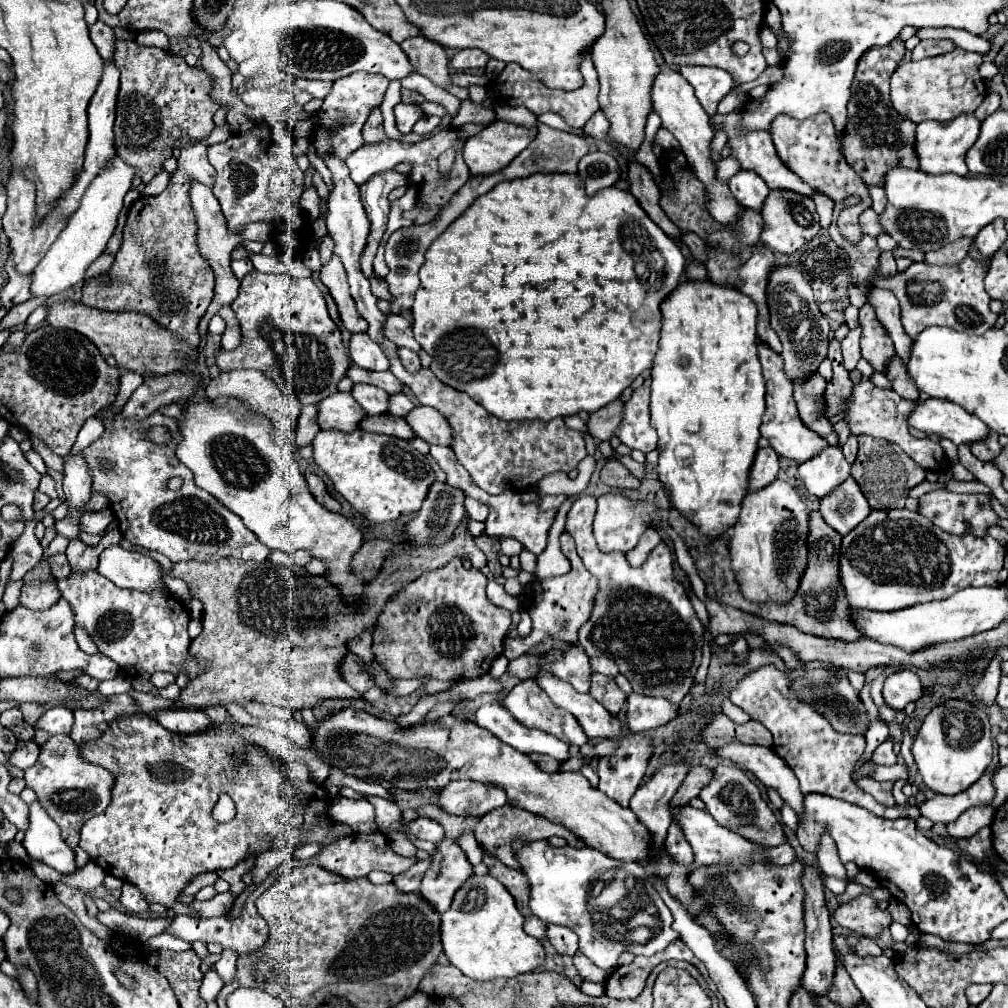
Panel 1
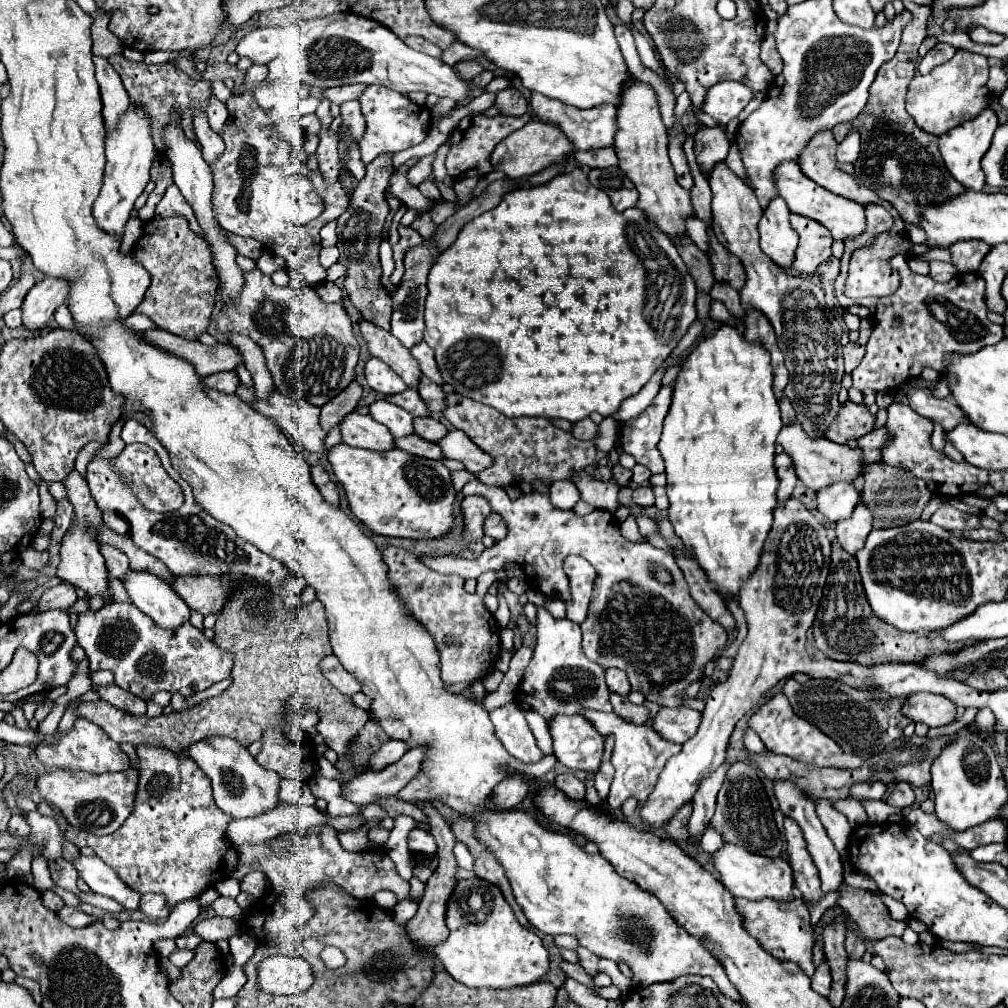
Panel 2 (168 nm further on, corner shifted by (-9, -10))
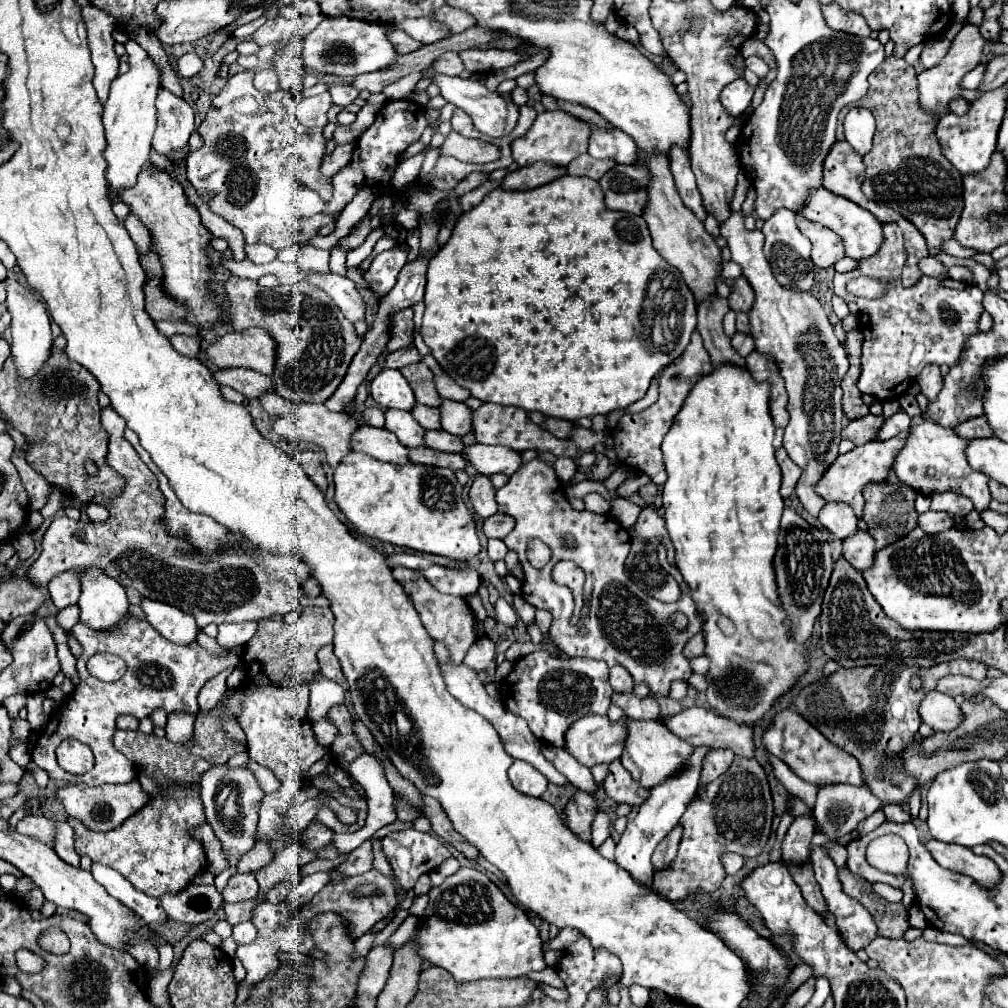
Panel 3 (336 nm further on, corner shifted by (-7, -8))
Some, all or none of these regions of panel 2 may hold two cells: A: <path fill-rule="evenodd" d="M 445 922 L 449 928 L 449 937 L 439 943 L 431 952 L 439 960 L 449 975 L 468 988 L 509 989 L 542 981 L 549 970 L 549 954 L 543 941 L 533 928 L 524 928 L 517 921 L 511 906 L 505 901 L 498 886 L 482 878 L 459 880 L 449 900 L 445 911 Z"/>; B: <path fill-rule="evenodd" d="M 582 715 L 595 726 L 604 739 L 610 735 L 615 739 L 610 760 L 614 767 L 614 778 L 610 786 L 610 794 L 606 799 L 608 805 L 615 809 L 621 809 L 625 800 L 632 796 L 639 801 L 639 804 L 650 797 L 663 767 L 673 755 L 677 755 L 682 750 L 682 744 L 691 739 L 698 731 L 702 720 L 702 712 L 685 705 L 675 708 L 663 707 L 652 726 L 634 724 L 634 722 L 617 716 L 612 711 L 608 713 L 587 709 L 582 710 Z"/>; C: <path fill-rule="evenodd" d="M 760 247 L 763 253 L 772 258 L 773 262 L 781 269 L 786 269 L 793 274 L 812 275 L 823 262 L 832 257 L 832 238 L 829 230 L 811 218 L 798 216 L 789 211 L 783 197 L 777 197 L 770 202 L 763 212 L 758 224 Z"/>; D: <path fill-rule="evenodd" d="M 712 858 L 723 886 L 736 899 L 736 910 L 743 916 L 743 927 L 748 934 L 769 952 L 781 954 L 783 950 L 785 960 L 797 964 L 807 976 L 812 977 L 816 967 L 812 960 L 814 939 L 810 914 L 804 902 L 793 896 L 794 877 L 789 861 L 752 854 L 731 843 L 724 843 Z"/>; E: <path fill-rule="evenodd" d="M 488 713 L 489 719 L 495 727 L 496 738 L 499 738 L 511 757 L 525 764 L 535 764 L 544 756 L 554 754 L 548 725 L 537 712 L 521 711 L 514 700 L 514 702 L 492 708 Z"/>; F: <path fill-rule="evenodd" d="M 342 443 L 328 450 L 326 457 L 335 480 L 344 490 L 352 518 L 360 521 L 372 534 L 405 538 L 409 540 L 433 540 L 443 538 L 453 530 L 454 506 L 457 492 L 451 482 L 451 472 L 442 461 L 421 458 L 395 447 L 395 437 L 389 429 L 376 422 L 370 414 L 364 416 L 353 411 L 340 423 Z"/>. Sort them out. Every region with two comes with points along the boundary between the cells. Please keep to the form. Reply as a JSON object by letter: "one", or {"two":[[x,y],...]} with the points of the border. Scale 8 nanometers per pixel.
{"A":"one","B":{"two":[[652,726],[666,739],[681,744]]},"C":{"two":[[791,213],[789,215],[789,222],[798,236],[791,270]]},"D":{"two":[[736,899],[738,897],[749,900],[769,897],[776,901],[790,901],[794,899]]},"E":{"two":[[523,711],[523,717],[535,738],[535,743],[544,755]]},"F":{"two":[[342,443],[373,451],[386,451],[396,447]]}}

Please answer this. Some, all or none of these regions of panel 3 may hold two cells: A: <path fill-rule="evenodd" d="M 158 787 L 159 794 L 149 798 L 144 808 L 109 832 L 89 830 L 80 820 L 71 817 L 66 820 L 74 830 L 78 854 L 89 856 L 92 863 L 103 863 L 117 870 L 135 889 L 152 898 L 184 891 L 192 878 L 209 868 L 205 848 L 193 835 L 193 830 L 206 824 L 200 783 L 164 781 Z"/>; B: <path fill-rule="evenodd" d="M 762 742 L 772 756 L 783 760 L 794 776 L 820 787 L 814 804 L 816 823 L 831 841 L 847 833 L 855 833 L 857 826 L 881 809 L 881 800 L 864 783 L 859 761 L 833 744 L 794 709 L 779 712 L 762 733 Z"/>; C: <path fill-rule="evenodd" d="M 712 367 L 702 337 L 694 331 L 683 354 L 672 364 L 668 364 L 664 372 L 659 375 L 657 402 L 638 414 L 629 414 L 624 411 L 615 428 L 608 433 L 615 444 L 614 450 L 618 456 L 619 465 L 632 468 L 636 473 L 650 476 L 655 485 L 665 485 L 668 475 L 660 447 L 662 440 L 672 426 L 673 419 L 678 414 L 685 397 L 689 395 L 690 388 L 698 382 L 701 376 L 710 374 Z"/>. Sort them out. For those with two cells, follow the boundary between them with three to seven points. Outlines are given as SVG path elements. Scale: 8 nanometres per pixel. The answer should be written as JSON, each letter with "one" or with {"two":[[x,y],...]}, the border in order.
{"A":"one","B":{"two":[[864,783],[838,782],[824,784],[820,787]]},"C":"one"}

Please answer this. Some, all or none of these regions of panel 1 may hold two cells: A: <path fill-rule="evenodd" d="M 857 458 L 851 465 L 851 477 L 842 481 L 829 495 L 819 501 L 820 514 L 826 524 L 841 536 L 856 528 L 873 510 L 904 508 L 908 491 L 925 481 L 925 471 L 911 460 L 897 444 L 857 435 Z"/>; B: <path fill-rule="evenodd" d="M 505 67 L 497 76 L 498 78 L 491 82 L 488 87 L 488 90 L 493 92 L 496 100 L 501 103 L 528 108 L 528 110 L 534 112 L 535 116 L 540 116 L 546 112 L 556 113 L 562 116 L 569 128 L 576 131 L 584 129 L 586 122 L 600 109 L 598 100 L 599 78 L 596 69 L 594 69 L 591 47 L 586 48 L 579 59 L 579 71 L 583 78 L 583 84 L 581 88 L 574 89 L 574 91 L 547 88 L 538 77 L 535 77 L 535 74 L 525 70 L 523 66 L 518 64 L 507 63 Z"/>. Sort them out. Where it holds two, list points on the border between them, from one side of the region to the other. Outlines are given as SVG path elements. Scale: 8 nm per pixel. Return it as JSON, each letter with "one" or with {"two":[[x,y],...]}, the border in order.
{"A":{"two":[[850,478],[858,484],[861,493],[872,508]]},"B":"one"}

